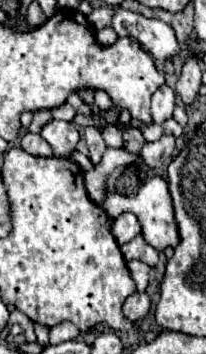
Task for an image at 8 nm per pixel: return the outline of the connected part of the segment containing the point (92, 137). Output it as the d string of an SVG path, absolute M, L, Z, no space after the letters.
M86 127L84 138L86 145L88 145L88 151L90 151L90 155L88 155L90 161L94 165L98 165L100 159L102 159L102 155L104 155L104 151L106 151L106 143L104 143L100 131L94 129L94 127Z

